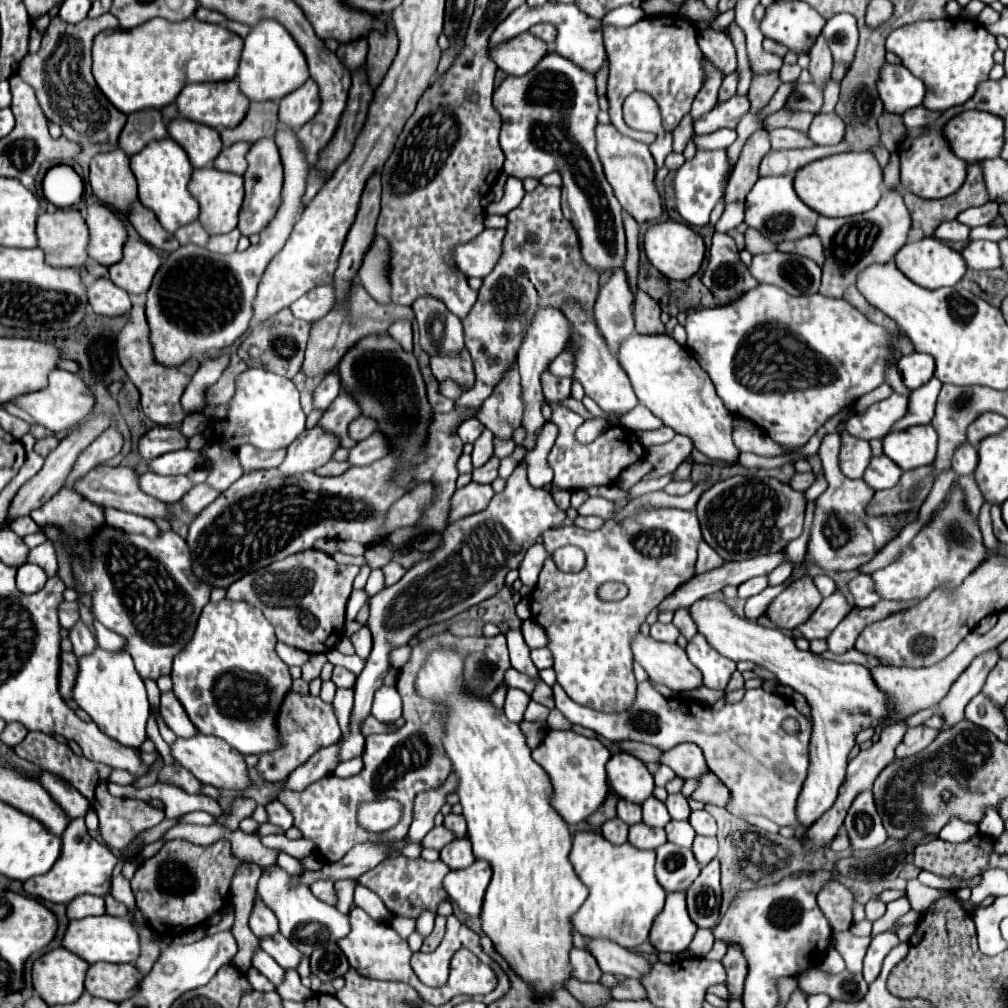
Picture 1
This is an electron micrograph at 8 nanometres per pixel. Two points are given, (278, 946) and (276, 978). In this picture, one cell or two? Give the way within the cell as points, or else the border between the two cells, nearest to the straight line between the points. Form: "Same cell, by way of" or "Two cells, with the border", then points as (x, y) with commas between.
Two cells, with the border (261, 950), (265, 951), (266, 954), (269, 954), (271, 957), (273, 957), (273, 959), (284, 970), (286, 970)

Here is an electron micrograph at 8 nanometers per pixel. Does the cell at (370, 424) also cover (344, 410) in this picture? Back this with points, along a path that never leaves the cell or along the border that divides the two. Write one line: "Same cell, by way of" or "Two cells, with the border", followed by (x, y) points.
Two cells, with the border (357, 442), (353, 440), (351, 437), (349, 437), (348, 426), (355, 419), (358, 419), (362, 414)

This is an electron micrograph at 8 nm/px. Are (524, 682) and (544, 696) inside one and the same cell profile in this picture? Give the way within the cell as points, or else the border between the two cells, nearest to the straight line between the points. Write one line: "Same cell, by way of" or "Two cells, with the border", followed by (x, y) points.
Two cells, with the border (530, 696), (531, 693), (533, 693), (533, 691), (535, 690), (535, 687), (537, 686), (539, 679)

